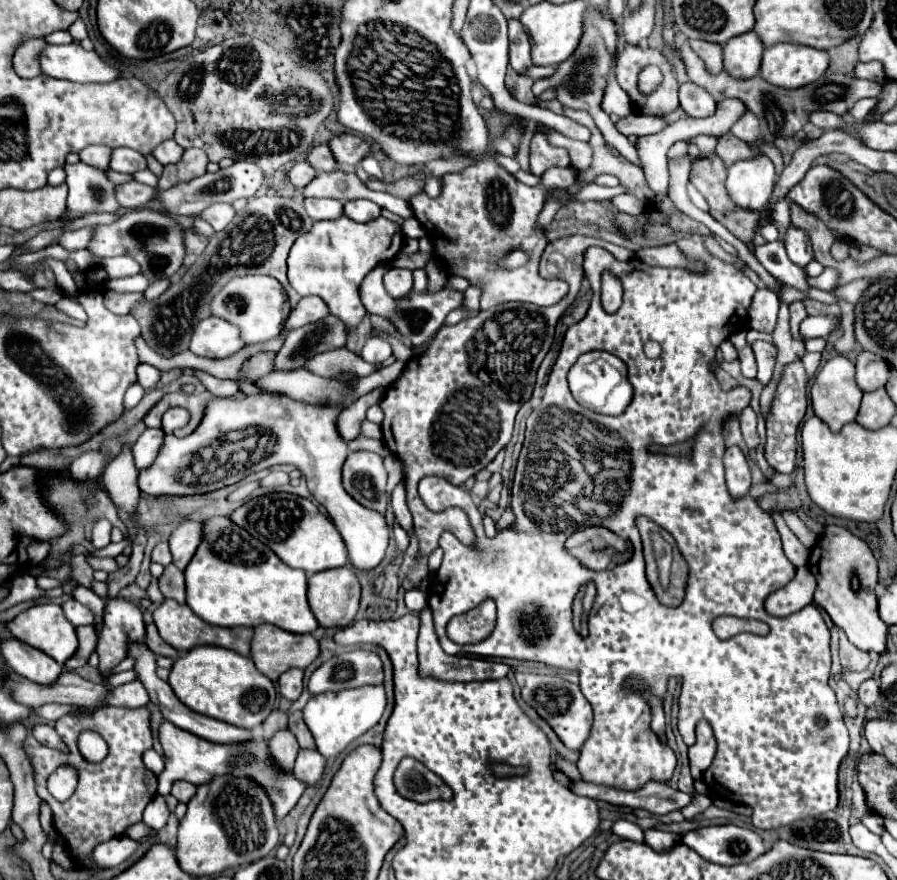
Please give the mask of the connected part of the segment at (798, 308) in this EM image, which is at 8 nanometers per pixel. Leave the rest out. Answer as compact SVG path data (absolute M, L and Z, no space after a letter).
M792 303L790 305L790 335L794 339L800 338L799 325L802 323L802 319L806 319L804 305L802 303Z

